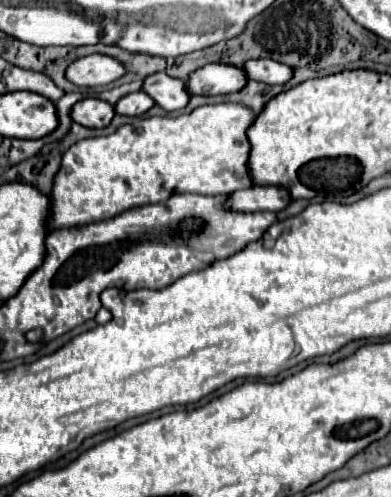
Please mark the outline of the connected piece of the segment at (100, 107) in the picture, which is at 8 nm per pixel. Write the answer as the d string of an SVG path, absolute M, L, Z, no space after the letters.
M86 98L80 100L74 108L72 108L72 120L86 126L86 128L106 128L110 124L110 120L114 118L114 106L98 100L98 98Z

